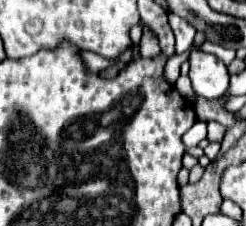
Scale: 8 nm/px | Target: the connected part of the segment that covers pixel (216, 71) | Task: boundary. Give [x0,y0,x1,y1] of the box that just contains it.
[190,32,228,98]

